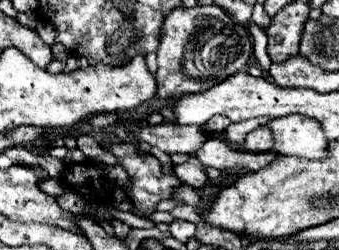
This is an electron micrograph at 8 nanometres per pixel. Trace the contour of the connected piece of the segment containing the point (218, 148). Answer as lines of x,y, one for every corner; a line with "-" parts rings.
211,136
207,142
203,142
203,146
195,152
195,158
205,164
205,166
213,166
217,170
225,170
225,168
245,168
245,170
259,170
263,166
267,166
269,162
273,162
277,158
275,152
269,154
249,154
249,152
239,152
233,150
229,144
225,144
225,140
221,140
219,136

